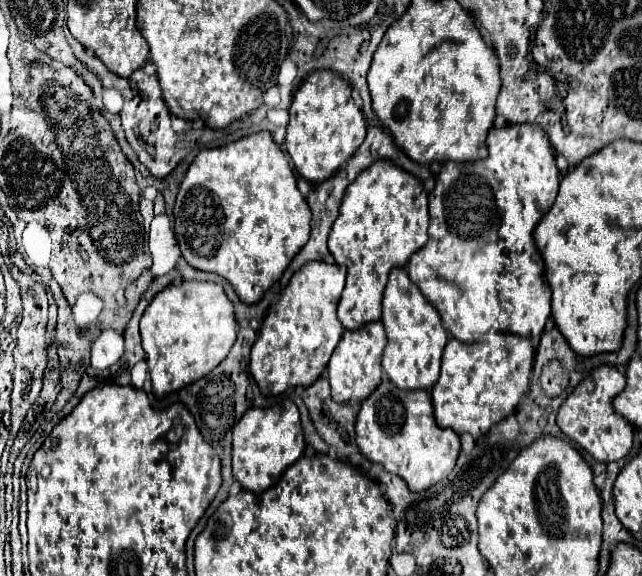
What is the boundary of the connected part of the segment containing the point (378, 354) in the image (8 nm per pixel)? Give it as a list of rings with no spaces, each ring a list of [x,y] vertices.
[[[380,322],[364,324],[356,330],[344,330],[342,340],[338,342],[330,362],[328,362],[328,380],[332,396],[338,402],[362,402],[382,380],[382,350],[386,348],[386,332]]]

